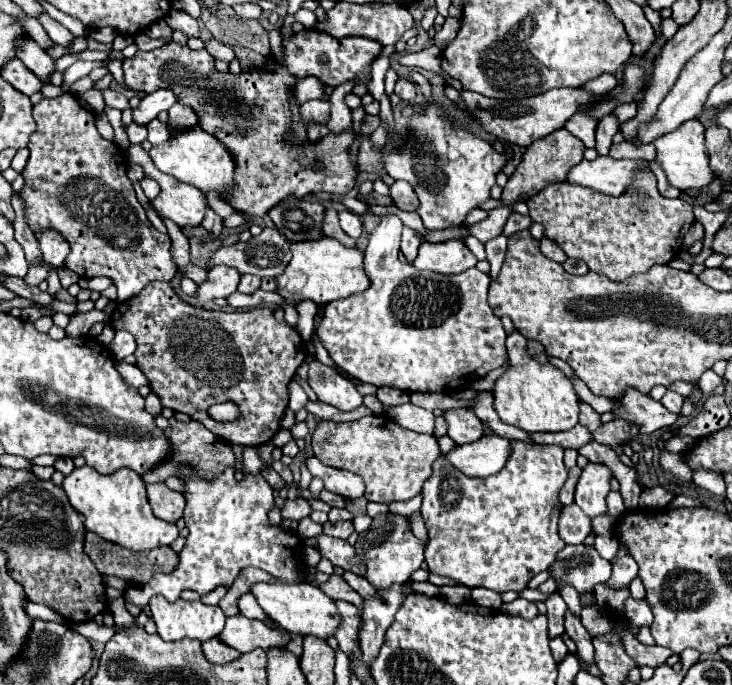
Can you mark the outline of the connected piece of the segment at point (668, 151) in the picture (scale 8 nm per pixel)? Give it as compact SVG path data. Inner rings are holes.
M693 118L693 120L683 122L677 130L653 140L653 146L657 148L655 160L661 164L671 186L675 186L679 190L703 188L715 178L713 170L709 168L709 154L703 144L703 138L705 138L705 126L697 118Z

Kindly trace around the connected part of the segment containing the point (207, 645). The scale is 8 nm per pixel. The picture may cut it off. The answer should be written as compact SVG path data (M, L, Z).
M213 638L213 640L203 642L203 654L205 654L213 664L227 664L227 662L237 660L237 656L241 656L241 652L237 652L237 650L233 650L231 646L223 644L219 638Z

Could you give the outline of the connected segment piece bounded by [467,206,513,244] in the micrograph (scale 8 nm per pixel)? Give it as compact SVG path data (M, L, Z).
M511 206L495 208L495 210L491 210L491 212L489 212L489 218L487 218L487 220L467 226L467 230L469 230L469 234L471 234L471 236L475 236L477 240L481 240L481 242L485 244L487 240L491 240L491 238L495 238L495 236L499 236L499 234L501 234L503 224L505 224L505 220L509 218L509 214L511 214L511 212L513 212L513 208L511 208Z

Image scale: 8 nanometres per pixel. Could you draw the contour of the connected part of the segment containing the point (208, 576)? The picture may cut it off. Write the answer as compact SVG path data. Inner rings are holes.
M181 468L179 478L187 484L185 522L189 528L187 544L179 554L179 566L171 574L157 574L145 588L127 588L125 600L143 608L155 594L163 594L169 602L181 598L183 590L195 590L201 596L219 584L231 586L241 566L257 566L277 576L285 584L299 582L301 568L301 538L271 526L267 510L273 506L273 488L263 476L245 476L241 482L233 478L235 470L227 468L219 478L207 482L191 478L187 468Z

